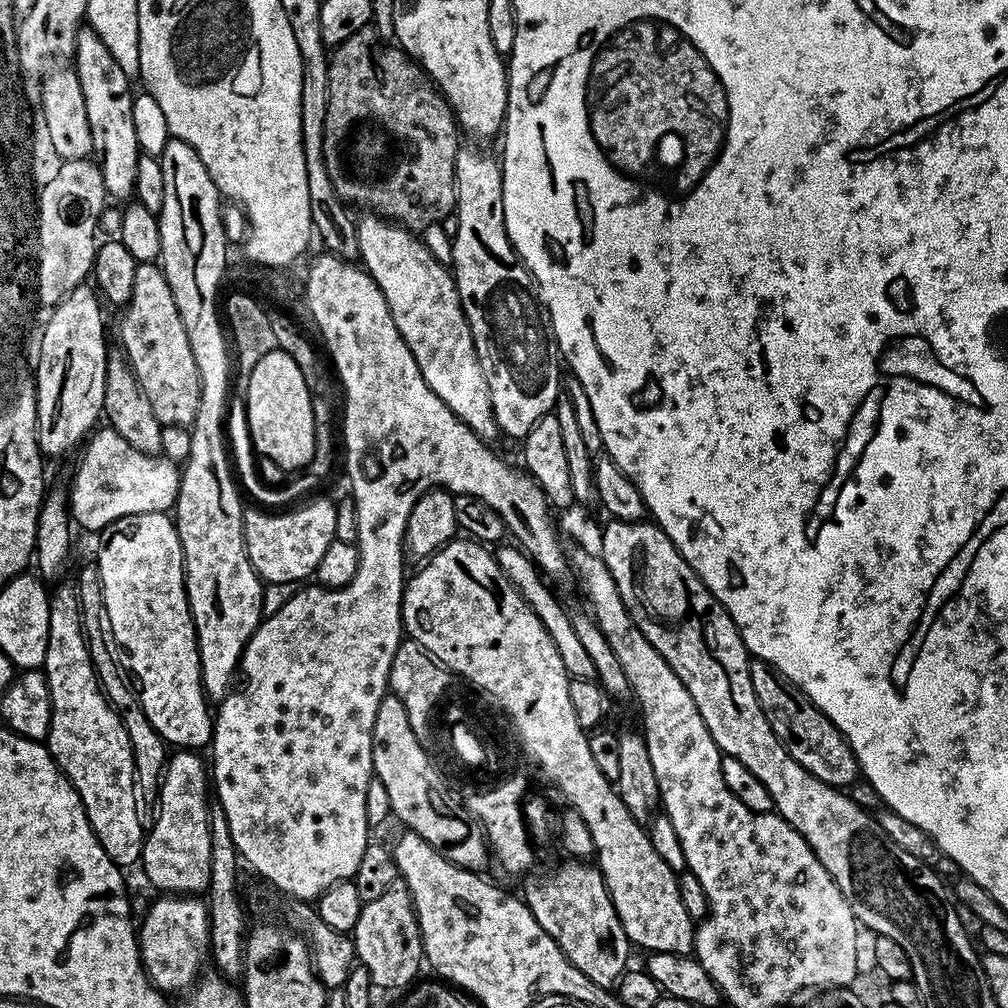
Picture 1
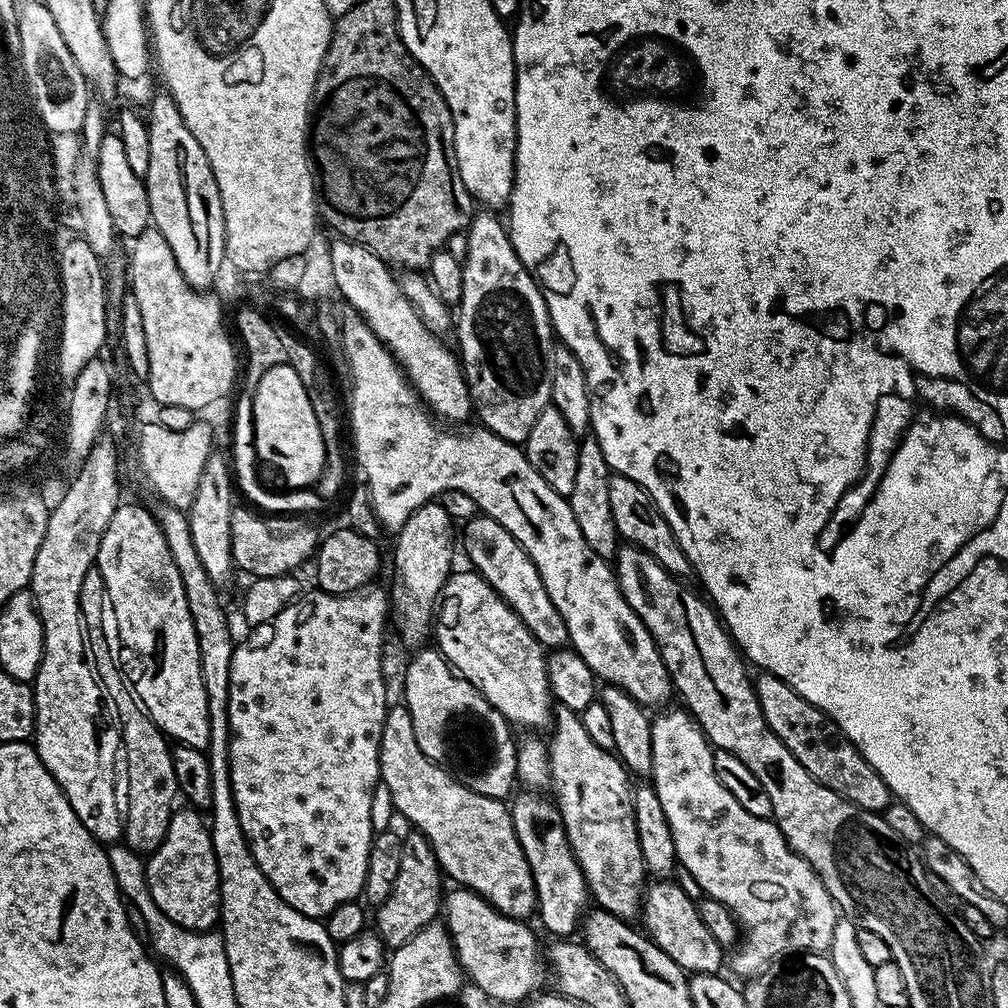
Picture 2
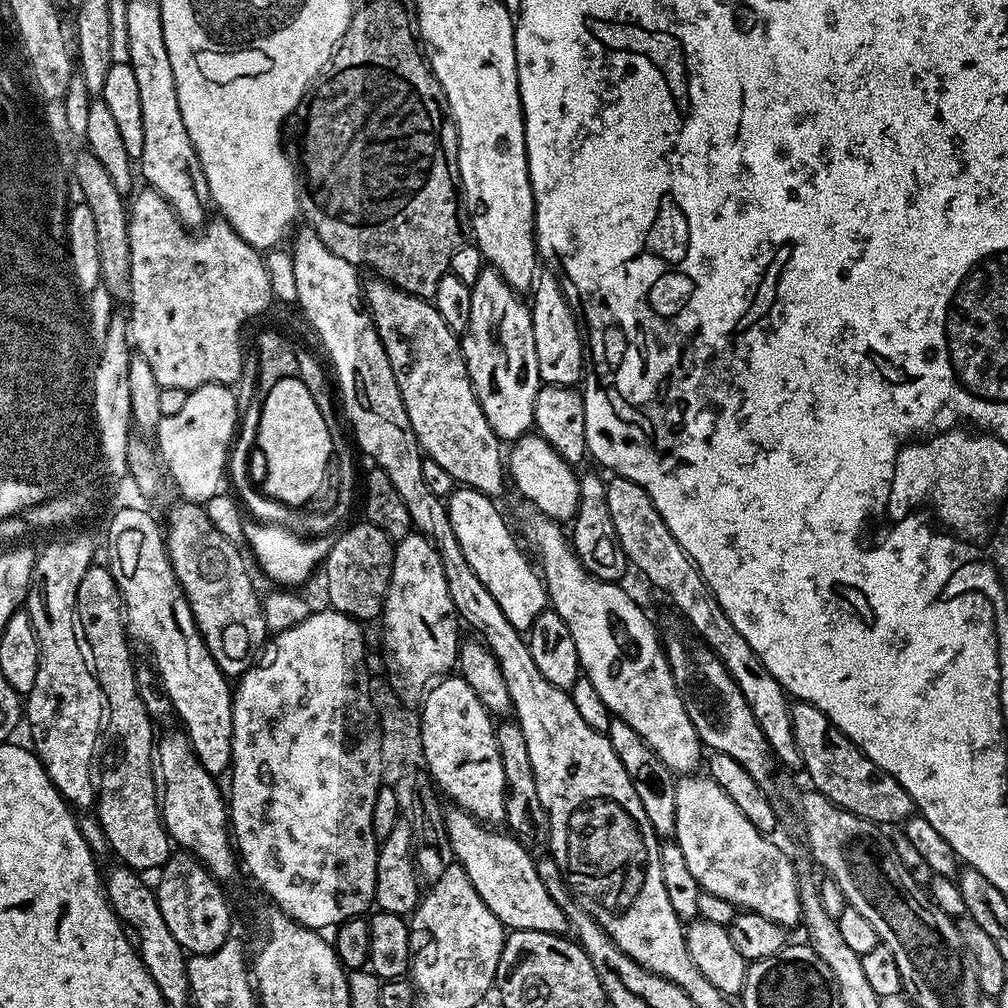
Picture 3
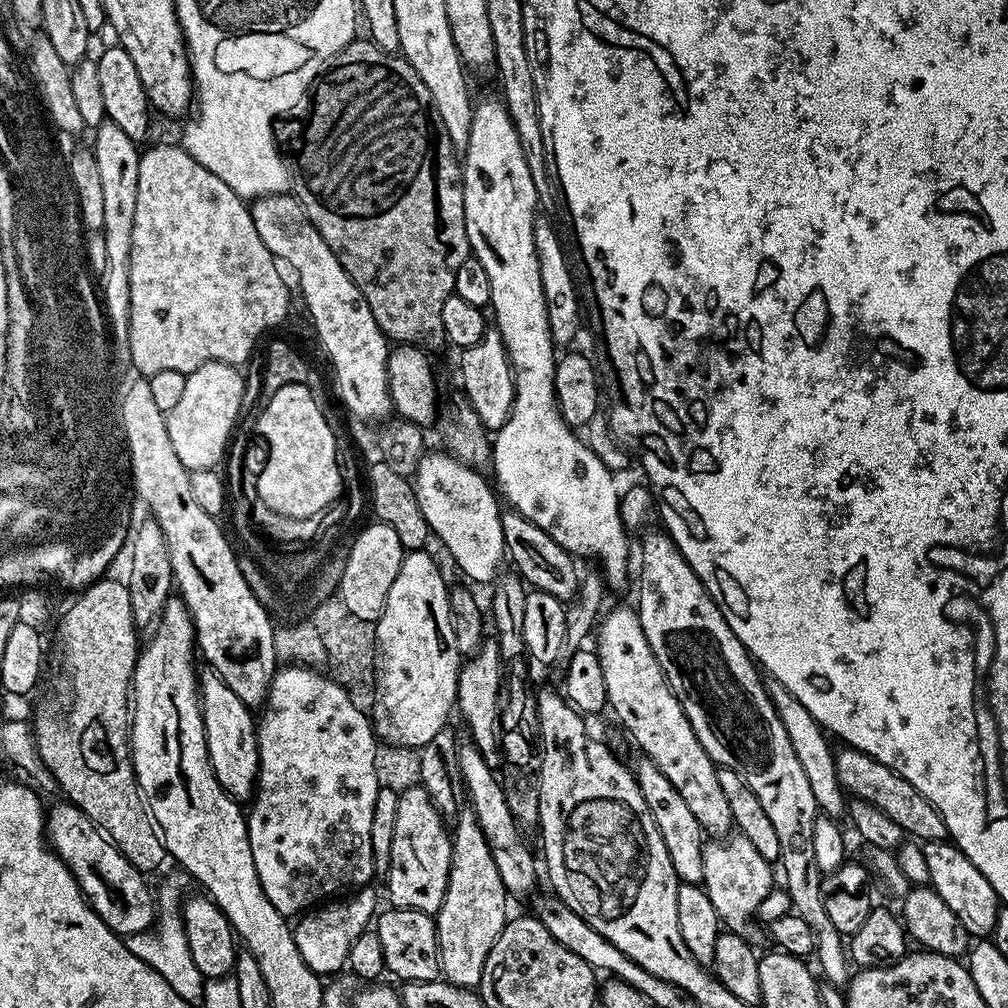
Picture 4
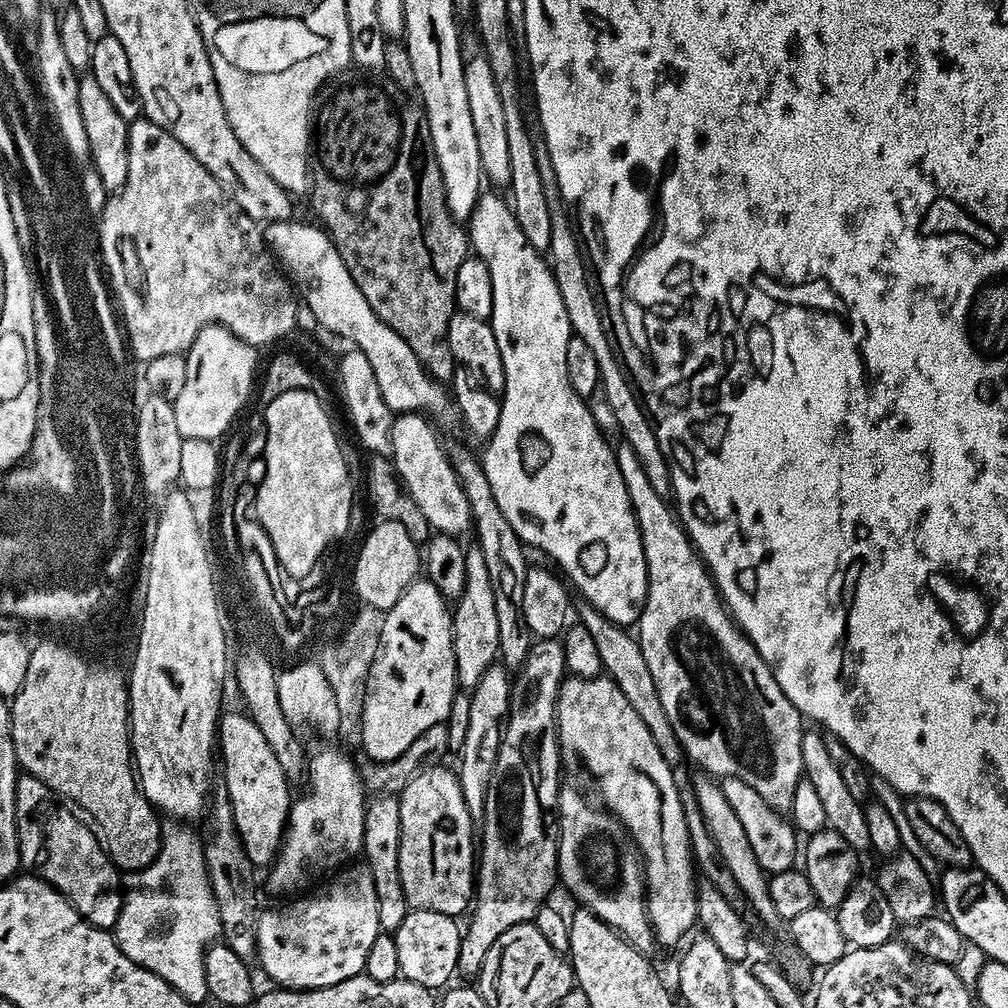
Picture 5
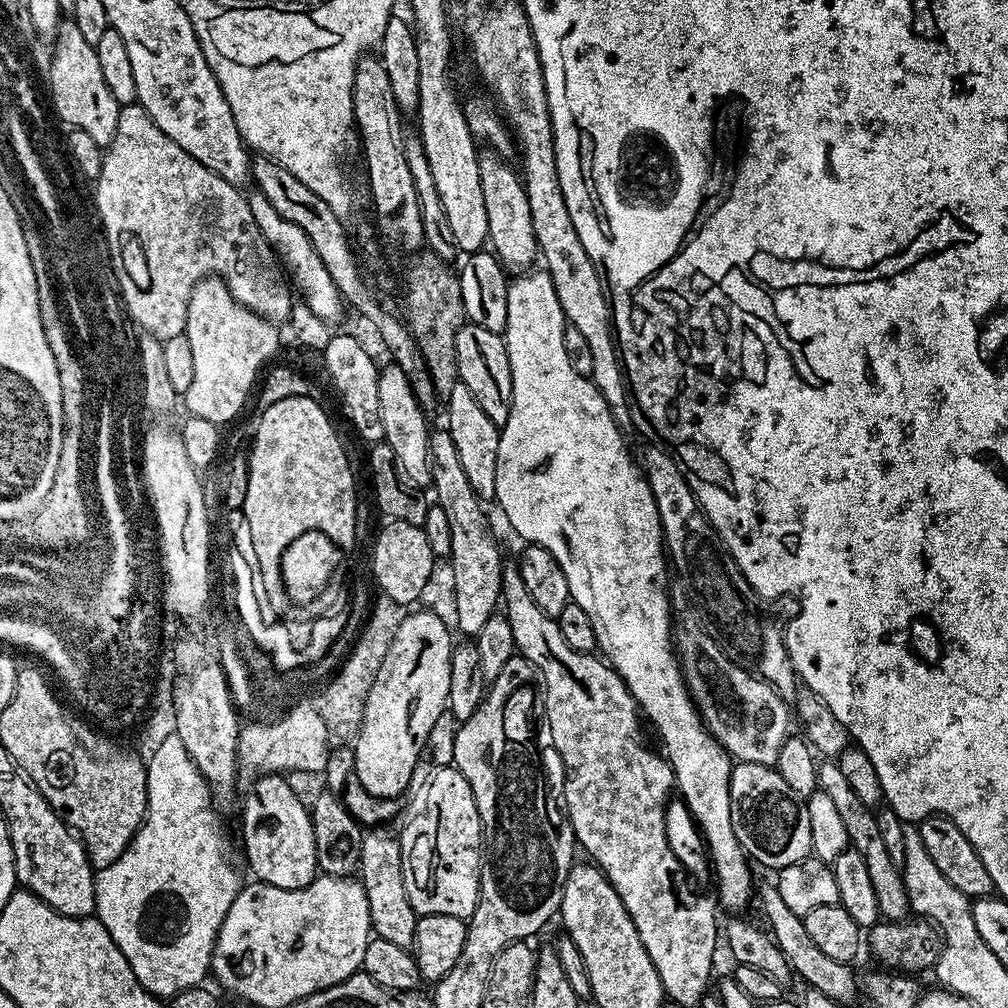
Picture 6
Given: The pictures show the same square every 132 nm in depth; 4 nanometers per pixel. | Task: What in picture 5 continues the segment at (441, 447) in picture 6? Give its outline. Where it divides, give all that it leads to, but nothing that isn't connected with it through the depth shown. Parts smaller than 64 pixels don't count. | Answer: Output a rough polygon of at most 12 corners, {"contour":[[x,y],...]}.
{"contour":[[479,546],[452,612],[456,682],[475,688],[500,654],[494,589]]}

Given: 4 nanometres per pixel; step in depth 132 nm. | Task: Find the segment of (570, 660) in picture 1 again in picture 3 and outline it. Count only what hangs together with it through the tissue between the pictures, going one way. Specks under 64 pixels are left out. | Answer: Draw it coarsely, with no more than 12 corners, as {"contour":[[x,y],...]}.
{"contour":[[460,486],[447,497],[466,562],[527,633],[550,601],[497,501]]}

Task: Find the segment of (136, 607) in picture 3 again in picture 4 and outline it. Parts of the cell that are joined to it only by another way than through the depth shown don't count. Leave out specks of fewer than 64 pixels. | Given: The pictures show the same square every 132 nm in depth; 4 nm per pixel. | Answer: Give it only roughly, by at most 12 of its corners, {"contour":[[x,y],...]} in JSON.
{"contour":[[218,673],[198,687],[210,766],[233,800],[260,774],[257,721]]}

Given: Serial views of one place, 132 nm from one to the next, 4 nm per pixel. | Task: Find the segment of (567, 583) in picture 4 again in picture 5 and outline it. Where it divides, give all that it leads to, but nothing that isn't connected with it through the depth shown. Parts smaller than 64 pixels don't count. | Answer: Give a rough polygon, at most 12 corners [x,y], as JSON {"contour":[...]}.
{"contour":[[585,603],[603,671],[634,706],[666,762],[682,749],[639,639]]}

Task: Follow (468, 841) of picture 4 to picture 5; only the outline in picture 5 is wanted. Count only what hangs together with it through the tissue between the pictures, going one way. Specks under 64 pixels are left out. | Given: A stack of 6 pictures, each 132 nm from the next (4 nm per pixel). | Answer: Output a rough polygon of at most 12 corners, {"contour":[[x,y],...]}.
{"contour":[[492,663],[470,695],[458,749],[462,798],[484,818],[514,682]]}

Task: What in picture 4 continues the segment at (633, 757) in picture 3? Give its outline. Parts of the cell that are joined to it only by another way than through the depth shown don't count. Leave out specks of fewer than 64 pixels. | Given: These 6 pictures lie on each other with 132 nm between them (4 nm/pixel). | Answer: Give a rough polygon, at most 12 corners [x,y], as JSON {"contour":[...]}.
{"contour":[[652,760],[634,775],[677,880],[703,885],[706,833]]}

